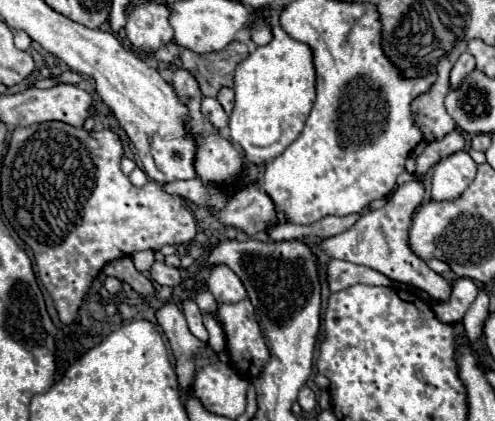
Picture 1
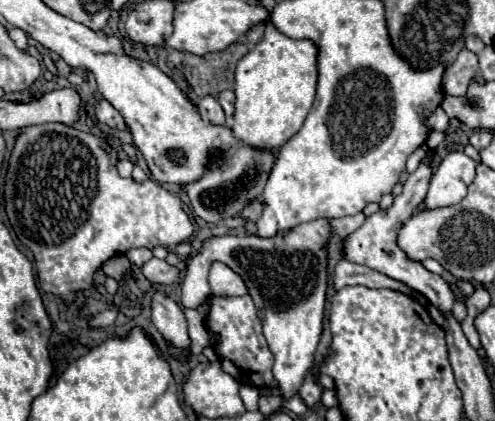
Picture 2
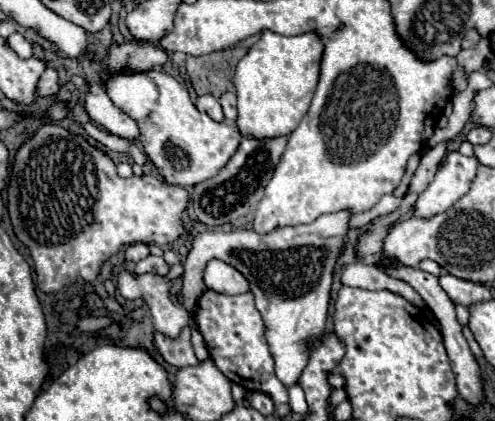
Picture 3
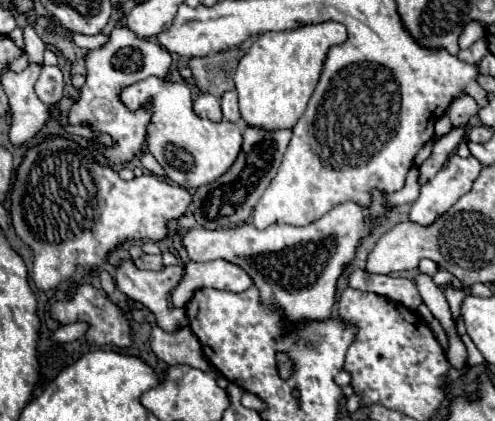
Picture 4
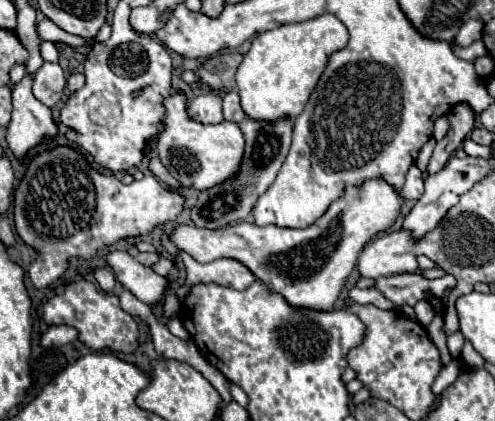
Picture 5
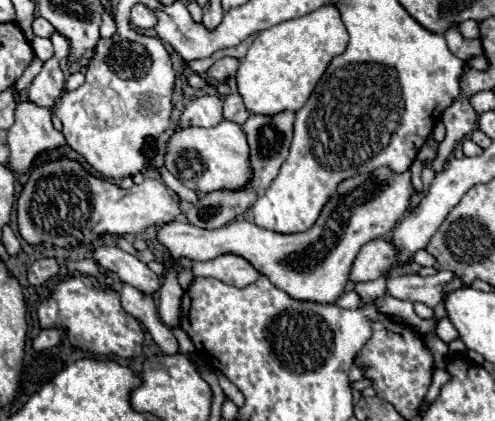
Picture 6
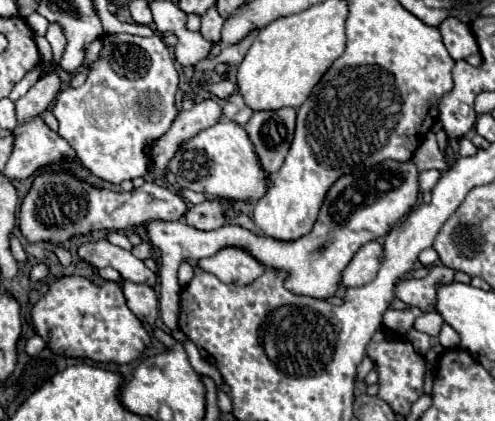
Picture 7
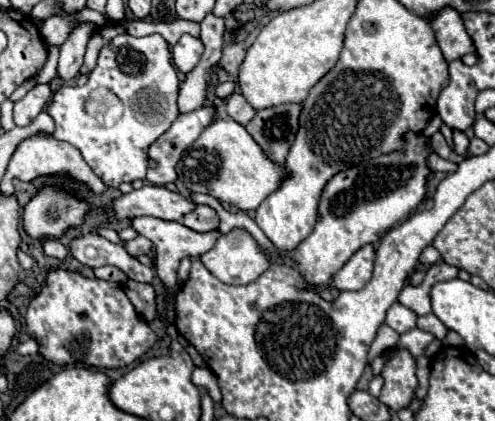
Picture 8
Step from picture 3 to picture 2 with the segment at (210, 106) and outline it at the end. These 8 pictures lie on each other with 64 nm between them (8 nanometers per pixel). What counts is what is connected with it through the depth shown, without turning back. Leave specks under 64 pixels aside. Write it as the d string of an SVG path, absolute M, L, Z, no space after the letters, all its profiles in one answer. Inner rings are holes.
M204 96L204 98L198 100L196 106L198 106L198 112L200 112L206 120L210 120L212 124L226 124L224 110L222 110L222 106L218 104L216 98L212 98L212 96Z

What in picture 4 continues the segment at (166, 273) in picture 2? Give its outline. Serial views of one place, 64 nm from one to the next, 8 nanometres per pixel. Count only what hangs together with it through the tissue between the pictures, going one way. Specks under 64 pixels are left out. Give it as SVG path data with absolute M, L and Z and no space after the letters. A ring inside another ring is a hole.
M142 254L138 260L134 260L134 264L138 268L144 268L144 270L162 270L162 256L152 256L152 254Z

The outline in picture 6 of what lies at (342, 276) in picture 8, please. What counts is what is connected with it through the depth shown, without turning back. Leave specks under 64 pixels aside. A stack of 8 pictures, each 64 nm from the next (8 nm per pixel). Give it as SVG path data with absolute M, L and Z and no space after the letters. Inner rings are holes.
M372 240L368 244L364 244L350 268L350 282L370 282L376 280L380 274L384 274L388 268L392 268L396 264L396 250L394 246L384 240Z

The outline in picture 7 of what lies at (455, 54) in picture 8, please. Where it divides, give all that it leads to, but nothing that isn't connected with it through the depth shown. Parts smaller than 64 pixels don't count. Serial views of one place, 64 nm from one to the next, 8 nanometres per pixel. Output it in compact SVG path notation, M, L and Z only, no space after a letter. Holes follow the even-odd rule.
M448 16L438 26L438 30L442 34L442 40L444 40L444 46L446 46L448 54L454 60L460 60L460 58L466 58L466 56L478 52L478 44L476 44L468 24L462 22L462 20L458 22L456 16Z

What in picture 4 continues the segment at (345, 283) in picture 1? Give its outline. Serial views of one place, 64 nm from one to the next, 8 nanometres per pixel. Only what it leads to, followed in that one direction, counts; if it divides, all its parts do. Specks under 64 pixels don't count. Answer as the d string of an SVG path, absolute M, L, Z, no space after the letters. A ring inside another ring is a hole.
M356 270L348 278L350 286L362 292L374 292L380 294L396 304L404 304L406 308L416 310L420 302L420 294L416 288L416 282L404 276L380 276L380 274L368 274L364 270Z

